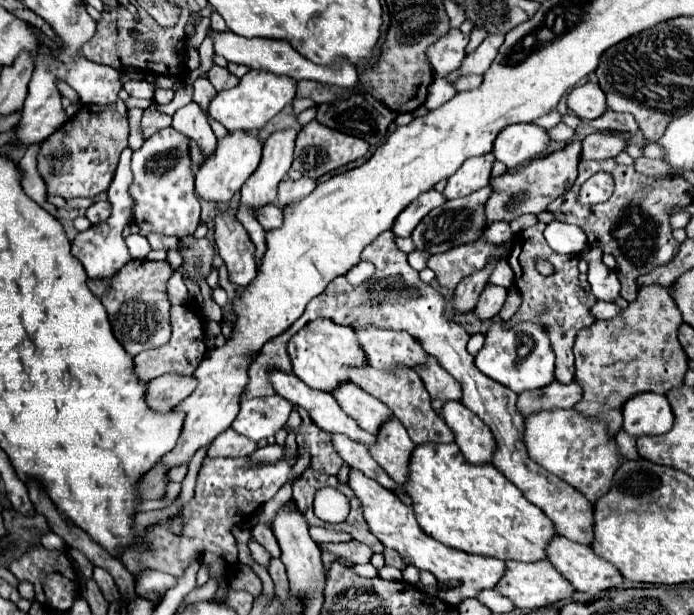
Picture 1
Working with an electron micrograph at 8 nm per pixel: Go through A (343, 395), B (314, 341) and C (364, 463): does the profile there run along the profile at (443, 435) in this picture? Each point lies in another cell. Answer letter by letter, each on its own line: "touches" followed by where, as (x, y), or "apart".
A: touches (373, 397)
B: touches (356, 368)
C: apart

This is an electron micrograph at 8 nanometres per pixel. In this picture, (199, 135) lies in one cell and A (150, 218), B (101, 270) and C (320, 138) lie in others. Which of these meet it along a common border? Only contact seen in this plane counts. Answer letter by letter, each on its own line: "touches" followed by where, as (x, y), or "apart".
A: touches (180, 132)
B: apart
C: apart

